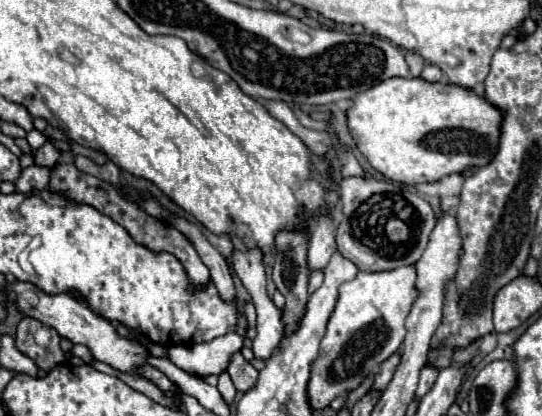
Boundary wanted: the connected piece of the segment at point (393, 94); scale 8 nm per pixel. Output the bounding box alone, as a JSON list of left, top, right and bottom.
[347,77,501,185]

